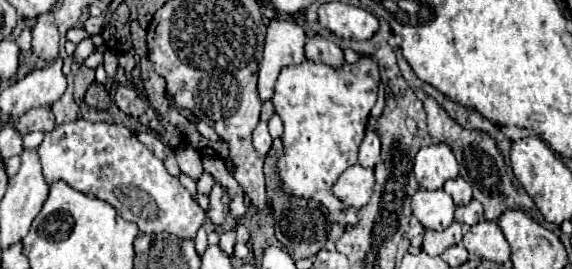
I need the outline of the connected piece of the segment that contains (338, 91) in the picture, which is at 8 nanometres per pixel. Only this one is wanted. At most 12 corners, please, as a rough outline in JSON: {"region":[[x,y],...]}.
{"region":[[304,60],[280,72],[280,190],[358,212],[328,190],[356,164],[380,72]]}

